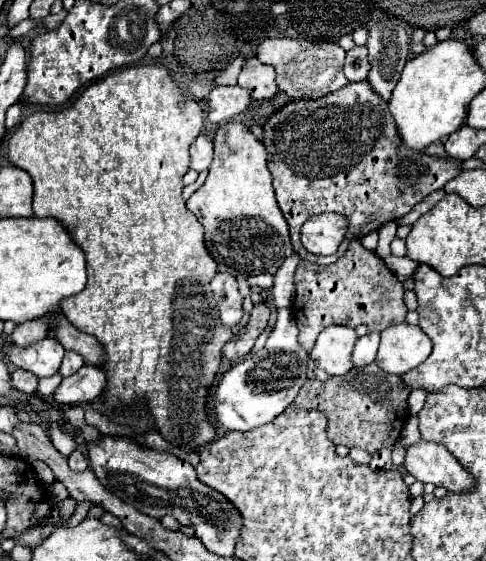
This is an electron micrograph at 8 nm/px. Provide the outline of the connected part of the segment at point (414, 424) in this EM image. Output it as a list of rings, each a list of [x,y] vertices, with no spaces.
[[[412,415],[410,419],[406,421],[406,425],[404,425],[404,429],[402,429],[402,439],[404,439],[404,441],[402,441],[404,447],[420,441],[418,415]]]

